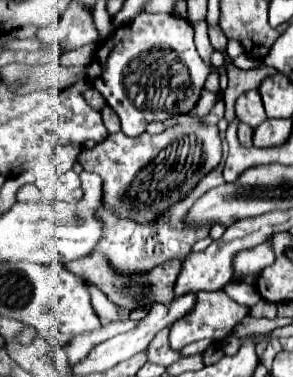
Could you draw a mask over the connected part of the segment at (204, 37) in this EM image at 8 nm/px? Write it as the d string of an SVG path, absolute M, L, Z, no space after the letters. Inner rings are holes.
M197 22L193 24L195 26L194 41L201 58L211 58L211 52L213 52L213 46L209 40L209 34L207 34L207 24L205 22Z

